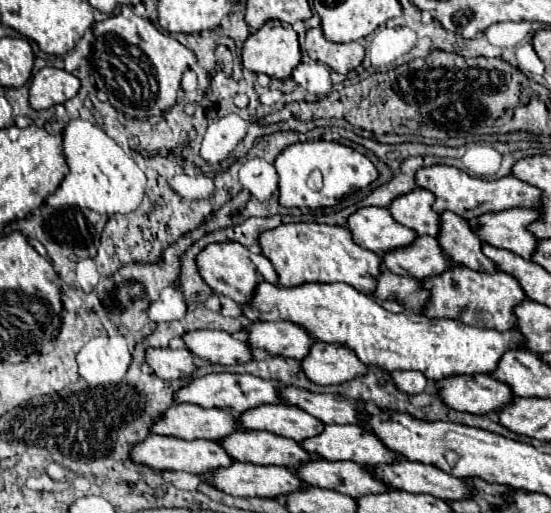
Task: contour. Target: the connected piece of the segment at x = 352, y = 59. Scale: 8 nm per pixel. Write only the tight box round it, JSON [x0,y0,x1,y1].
[306,29,364,75]

